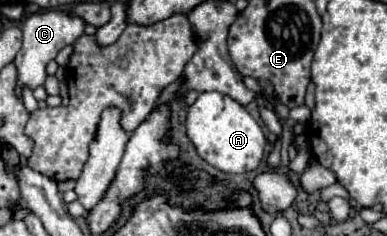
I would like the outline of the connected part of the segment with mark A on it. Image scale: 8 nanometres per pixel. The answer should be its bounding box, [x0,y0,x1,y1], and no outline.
[187,92,265,174]

